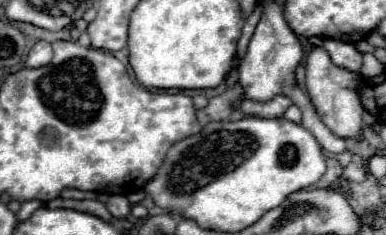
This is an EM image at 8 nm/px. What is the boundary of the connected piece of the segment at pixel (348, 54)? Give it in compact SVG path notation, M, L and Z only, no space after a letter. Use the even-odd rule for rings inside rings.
M326 39L322 47L326 49L337 66L359 73L362 65L362 53L358 53L354 49L354 45L344 43L344 41L336 41L336 39Z

